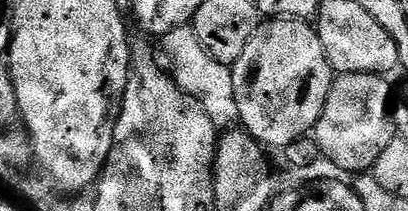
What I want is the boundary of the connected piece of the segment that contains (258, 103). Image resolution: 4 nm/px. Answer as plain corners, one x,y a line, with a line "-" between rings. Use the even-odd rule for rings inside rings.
296,18
263,21
252,40
248,40
248,48
240,52
240,60
232,64
234,99
241,129
248,131
266,148
285,148
292,144
292,140
307,137
320,120
320,112
324,112
324,104
335,77
334,69
324,56
324,44
320,44
317,29
309,21

